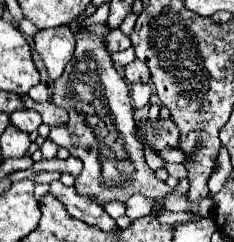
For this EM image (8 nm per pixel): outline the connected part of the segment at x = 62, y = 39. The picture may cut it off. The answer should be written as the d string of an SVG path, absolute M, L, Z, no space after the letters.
M58 26L58 28L50 28L50 30L38 30L34 34L34 42L36 42L36 50L42 56L48 76L52 80L60 78L60 74L64 72L64 66L70 62L72 58L72 48L74 48L74 34L68 26Z

